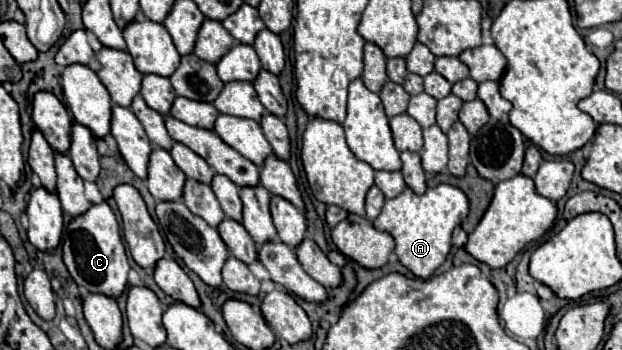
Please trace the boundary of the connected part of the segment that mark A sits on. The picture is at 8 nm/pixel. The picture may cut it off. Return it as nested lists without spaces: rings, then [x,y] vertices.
[[[441,183],[439,187],[427,189],[423,195],[415,195],[405,189],[401,195],[387,199],[381,215],[373,221],[373,227],[389,233],[395,239],[395,255],[415,277],[427,279],[445,261],[451,249],[453,229],[467,217],[469,205],[461,189]]]

